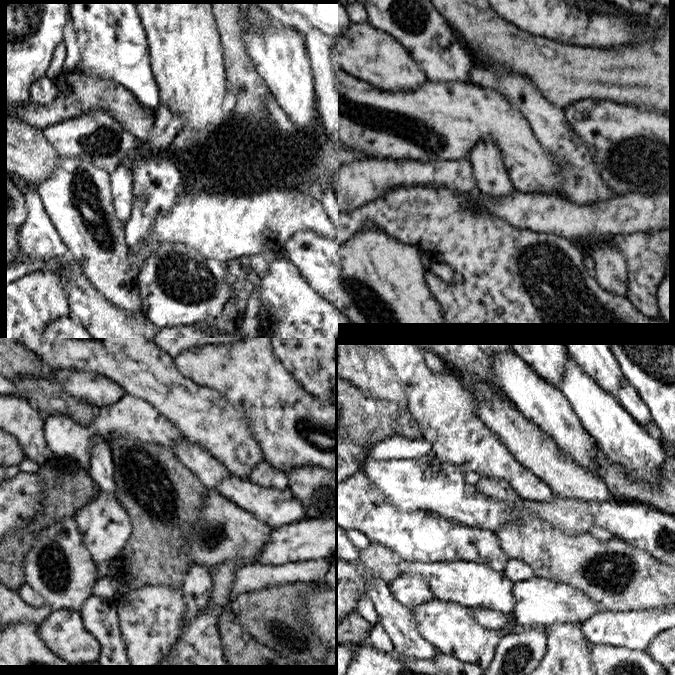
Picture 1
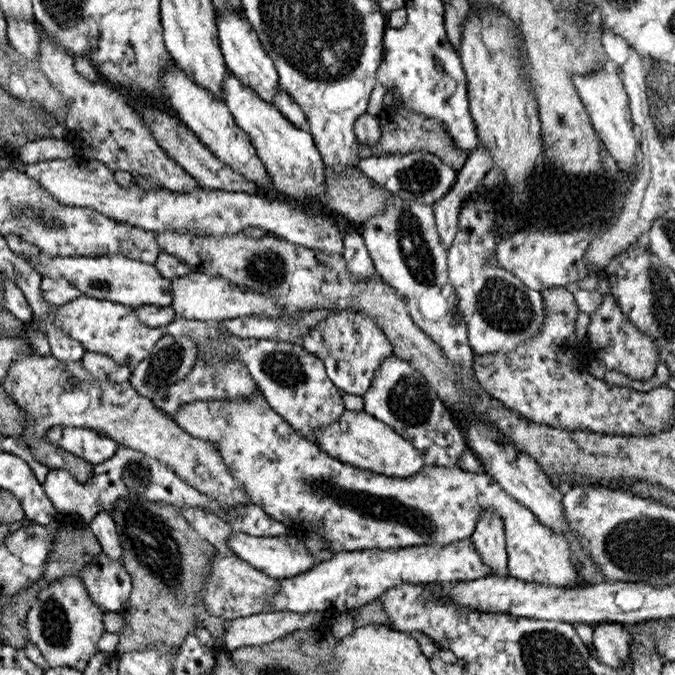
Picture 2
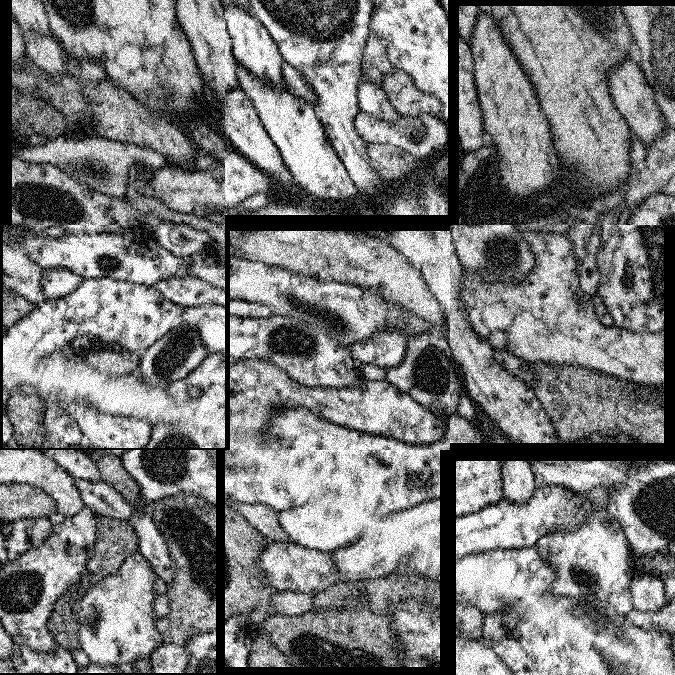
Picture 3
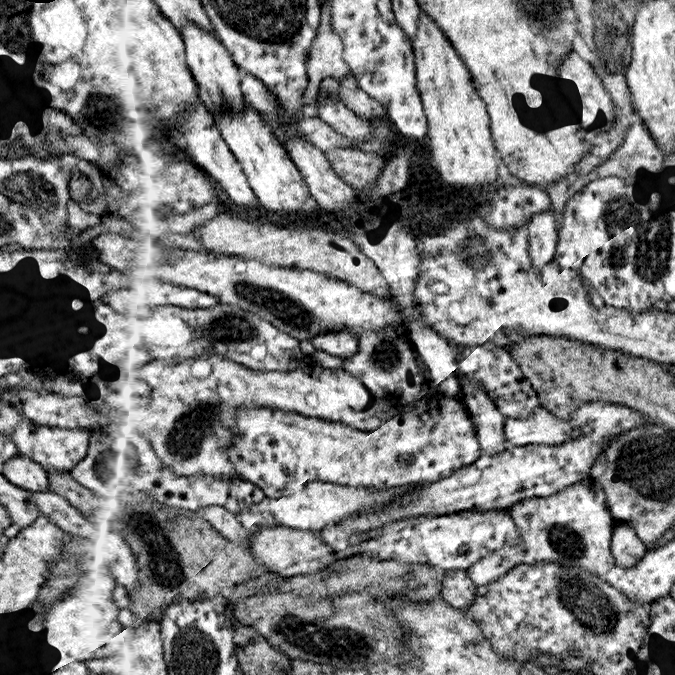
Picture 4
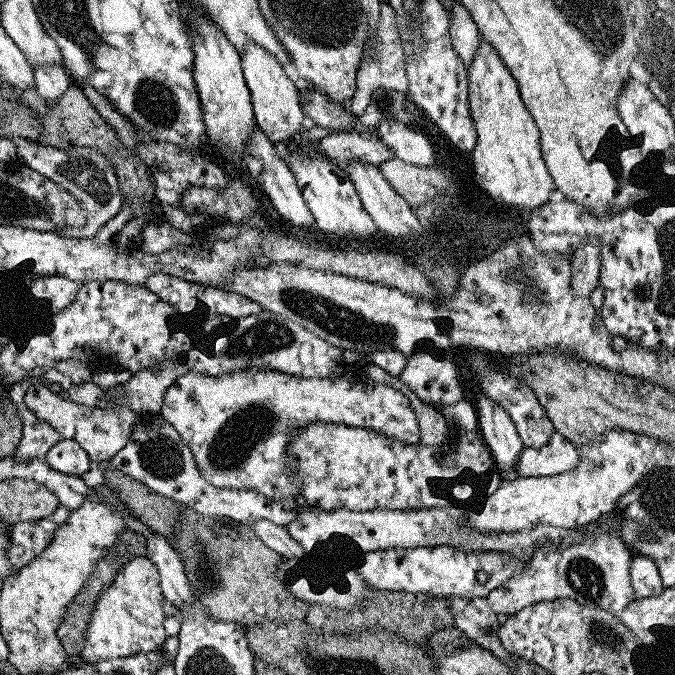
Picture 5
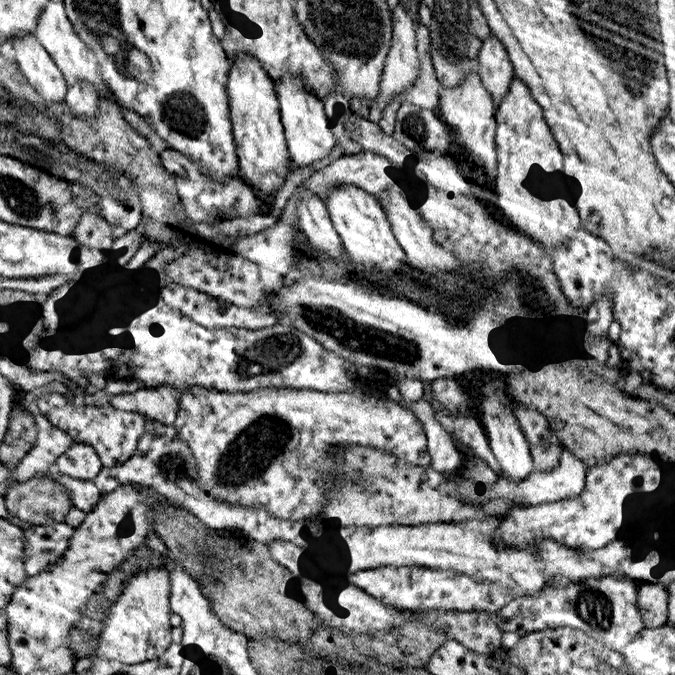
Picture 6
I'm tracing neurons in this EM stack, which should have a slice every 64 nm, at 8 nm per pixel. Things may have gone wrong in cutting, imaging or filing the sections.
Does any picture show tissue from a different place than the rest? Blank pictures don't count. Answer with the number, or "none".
none

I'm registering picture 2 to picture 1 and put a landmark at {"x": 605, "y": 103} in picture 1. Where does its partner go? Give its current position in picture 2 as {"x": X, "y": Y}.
{"x": 609, "y": 489}

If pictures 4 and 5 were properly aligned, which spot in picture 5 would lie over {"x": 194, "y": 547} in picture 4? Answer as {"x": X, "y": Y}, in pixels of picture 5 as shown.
{"x": 239, "y": 555}

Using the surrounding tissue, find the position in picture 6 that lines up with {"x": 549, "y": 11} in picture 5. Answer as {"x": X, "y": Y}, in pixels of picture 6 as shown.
{"x": 583, "y": 38}

